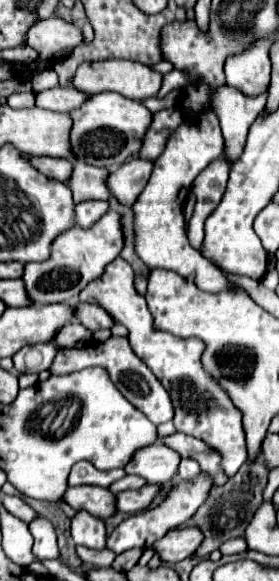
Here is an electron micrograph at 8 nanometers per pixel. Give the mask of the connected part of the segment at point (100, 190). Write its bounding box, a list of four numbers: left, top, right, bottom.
[69,162,111,204]

